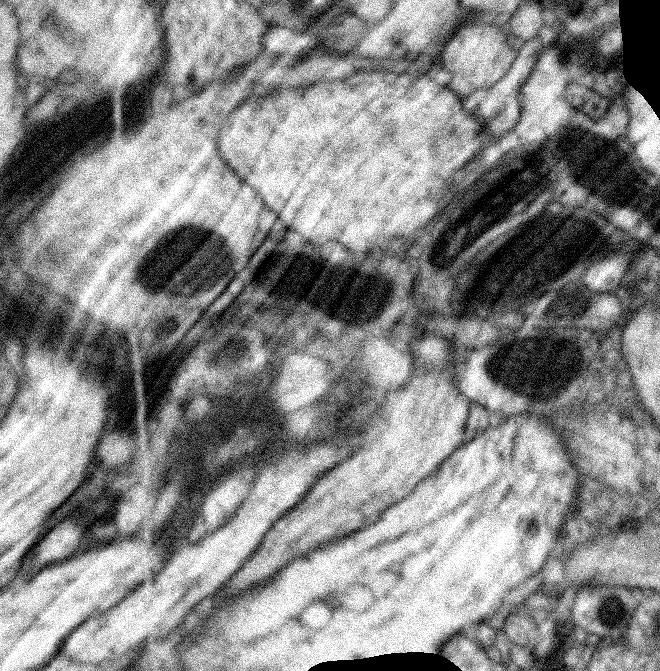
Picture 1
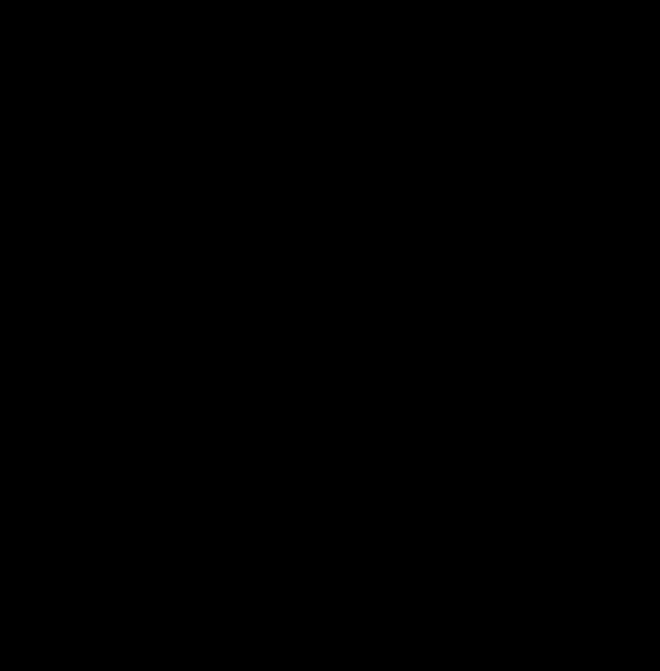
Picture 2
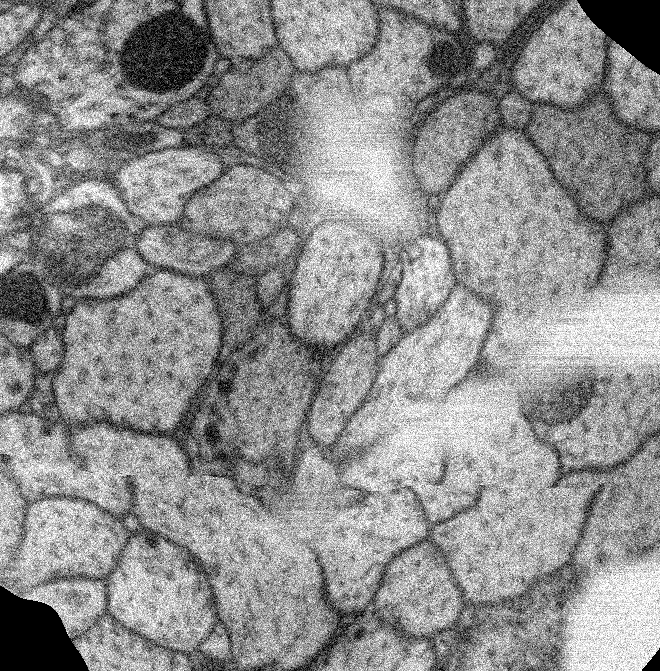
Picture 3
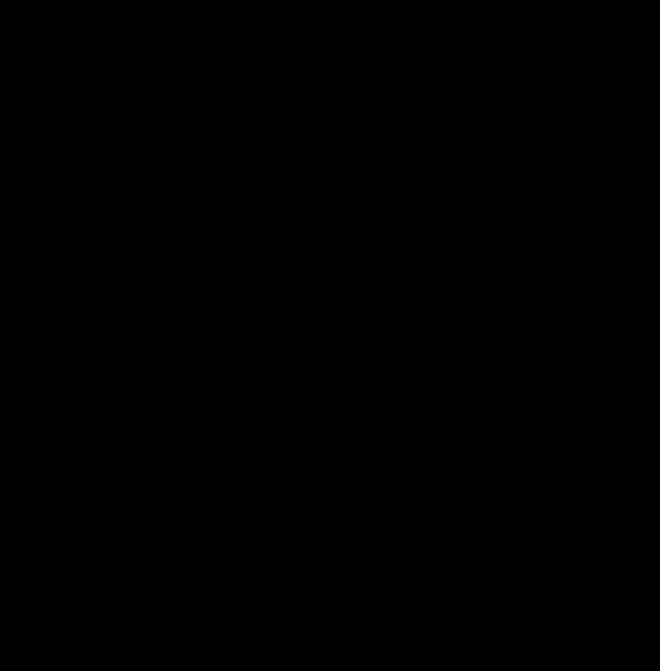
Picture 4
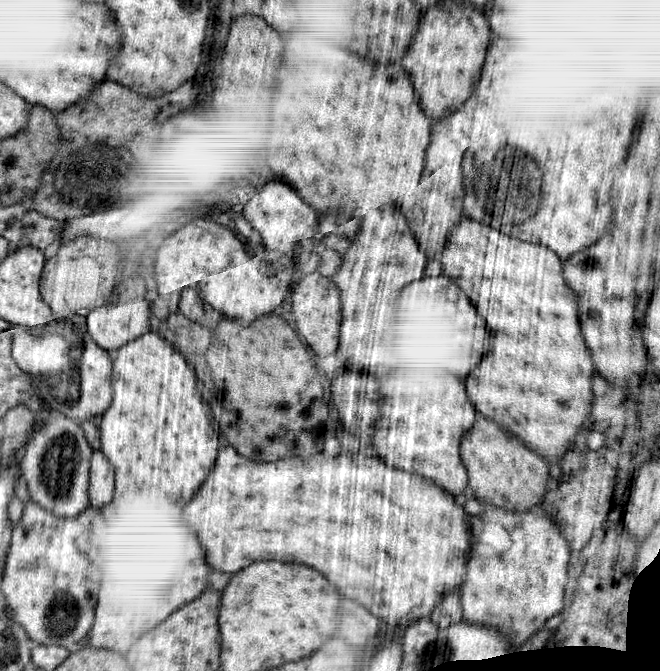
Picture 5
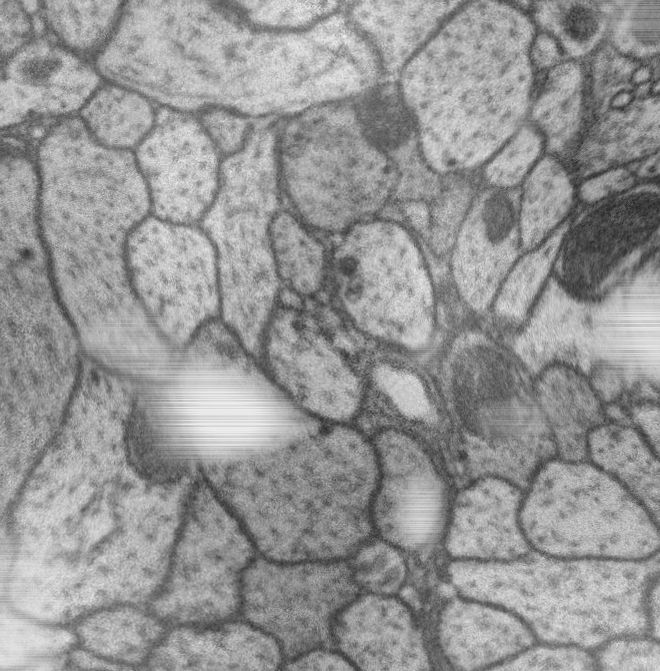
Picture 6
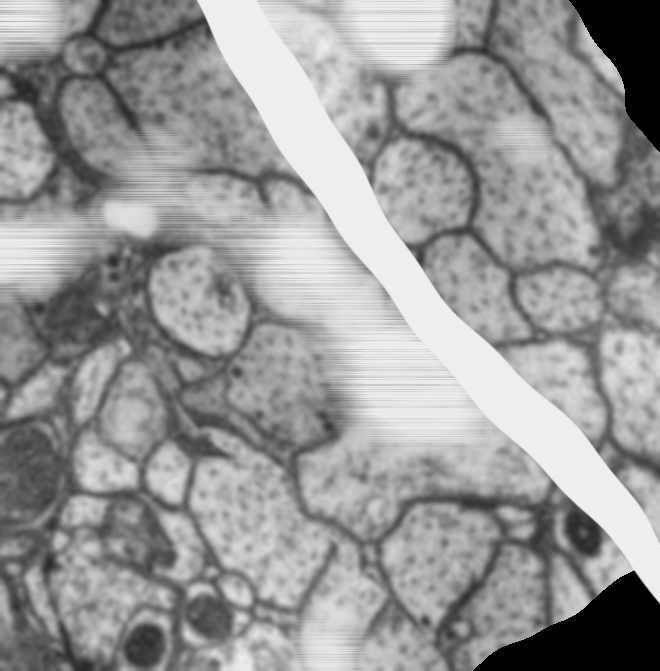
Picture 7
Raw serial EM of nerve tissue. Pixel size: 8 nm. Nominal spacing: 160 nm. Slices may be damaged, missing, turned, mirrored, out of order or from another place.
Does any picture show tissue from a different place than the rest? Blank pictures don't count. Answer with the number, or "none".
1

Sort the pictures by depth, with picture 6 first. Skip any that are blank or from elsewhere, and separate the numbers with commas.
6, 7, 5, 3

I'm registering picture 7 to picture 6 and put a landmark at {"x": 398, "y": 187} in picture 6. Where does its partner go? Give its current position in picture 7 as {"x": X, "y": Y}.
{"x": 233, "y": 394}

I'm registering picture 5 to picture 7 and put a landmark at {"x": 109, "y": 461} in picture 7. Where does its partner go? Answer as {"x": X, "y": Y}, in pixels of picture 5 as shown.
{"x": 33, "y": 304}

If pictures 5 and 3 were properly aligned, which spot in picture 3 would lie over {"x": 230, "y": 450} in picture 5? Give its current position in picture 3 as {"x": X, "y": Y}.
{"x": 183, "y": 449}

